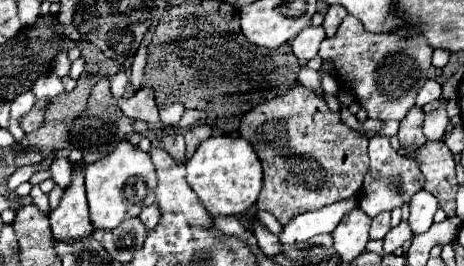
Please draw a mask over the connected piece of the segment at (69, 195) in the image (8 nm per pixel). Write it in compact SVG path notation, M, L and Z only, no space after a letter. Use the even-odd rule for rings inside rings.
M82 164L74 166L72 182L68 188L64 188L58 208L54 208L48 218L52 224L52 234L58 240L76 240L94 232L88 216Z

